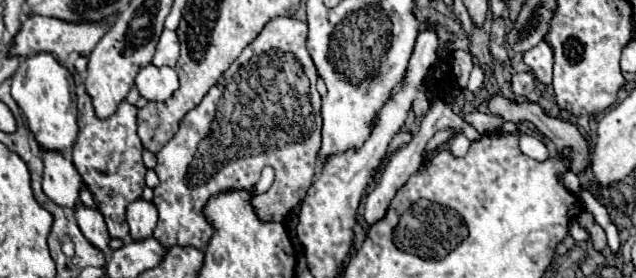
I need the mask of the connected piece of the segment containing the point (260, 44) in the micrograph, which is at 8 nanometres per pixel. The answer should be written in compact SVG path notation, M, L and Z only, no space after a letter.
M275 17L275 19L271 19L271 21L263 27L263 31L255 37L255 41L249 43L249 45L243 49L243 53L233 61L233 65L221 75L221 83L217 81L217 83L209 89L209 93L203 97L203 101L201 101L193 111L189 111L189 113L183 117L181 127L179 127L179 131L175 133L175 137L157 153L157 167L155 167L155 171L157 171L159 179L161 179L161 183L155 187L155 197L153 197L153 203L155 203L157 211L159 211L159 223L157 223L155 231L153 231L153 237L155 237L165 249L171 249L171 247L175 247L175 245L179 245L179 247L205 249L207 239L209 239L211 233L213 233L213 231L211 231L211 225L209 225L207 219L203 217L203 207L205 207L207 199L209 199L211 195L217 195L217 193L227 191L227 189L251 189L251 187L257 183L259 173L261 173L261 169L263 169L265 165L269 165L269 167L275 169L275 181L273 181L271 189L269 189L265 195L259 195L257 199L253 199L253 207L255 207L255 211L259 211L259 219L279 219L279 221L283 221L283 217L285 217L295 205L299 205L299 203L303 201L303 197L307 195L307 189L311 187L313 177L315 177L315 173L317 173L317 159L319 159L319 149L321 149L321 95L319 95L315 83L317 83L317 69L315 69L313 59L311 59L311 55L309 55L309 51L307 51L307 23L303 23L303 21L299 21L299 19L293 19L293 17Z

